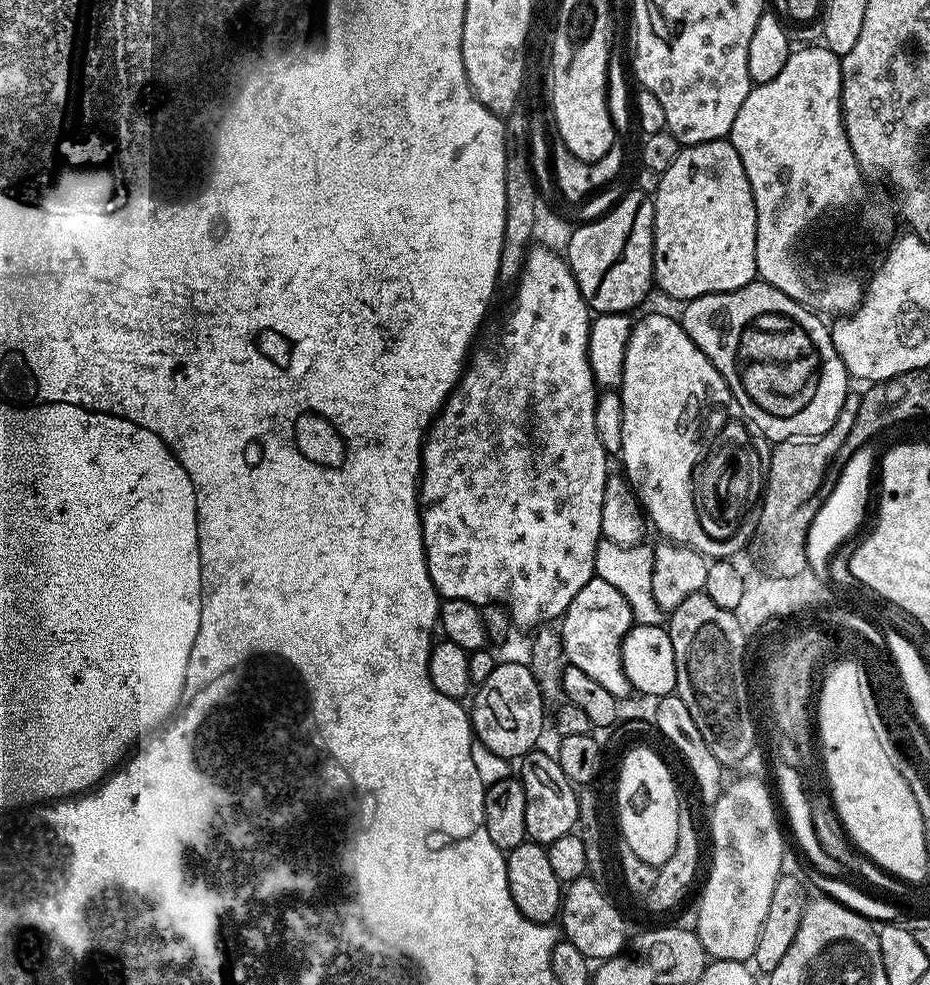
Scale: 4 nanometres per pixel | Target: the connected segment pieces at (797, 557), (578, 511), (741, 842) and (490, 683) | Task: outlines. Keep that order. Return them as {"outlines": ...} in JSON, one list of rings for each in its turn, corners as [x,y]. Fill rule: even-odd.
{"outlines":[[[[849,394],[834,426],[830,426],[826,434],[779,441],[773,447],[776,449],[773,450],[772,457],[769,460],[767,457],[766,483],[762,488],[762,503],[758,508],[758,516],[760,512],[760,540],[764,543],[764,560],[773,568],[773,573],[777,577],[796,578],[800,571],[804,572],[808,567],[807,554],[803,550],[805,525],[784,523],[795,508],[800,508],[820,496],[826,466],[830,466],[834,454],[842,450],[842,442],[846,442],[846,434],[850,434],[850,430],[854,427],[854,418],[858,418],[859,405],[860,396]]],[[[533,246],[528,250],[524,269],[514,285],[516,297],[512,300],[512,313],[500,324],[493,344],[473,347],[466,361],[464,372],[456,389],[448,395],[448,401],[440,409],[428,435],[424,437],[422,449],[422,471],[418,481],[420,494],[420,521],[424,553],[430,570],[430,578],[436,591],[444,600],[465,600],[477,606],[498,604],[508,609],[508,617],[517,629],[535,629],[544,622],[556,622],[567,612],[574,594],[586,586],[596,575],[596,551],[602,539],[602,504],[606,490],[608,470],[606,462],[609,449],[604,449],[600,436],[596,433],[596,392],[598,385],[592,374],[592,363],[588,361],[588,343],[593,317],[588,303],[578,290],[578,282],[570,270],[567,259],[559,252],[543,246]],[[528,423],[540,431],[540,472],[536,469],[536,448],[532,445],[532,436],[528,433]]],[[[748,776],[745,780],[736,780],[732,785],[730,784],[721,791],[716,803],[710,808],[712,812],[712,869],[708,872],[708,881],[704,884],[700,905],[696,908],[694,931],[712,960],[748,962],[752,960],[754,950],[758,946],[758,934],[762,930],[762,922],[766,922],[766,909],[770,907],[774,886],[782,874],[783,868],[780,867],[784,864],[785,833],[778,819],[778,808],[774,803],[773,793],[770,788],[770,793],[768,793],[767,786],[758,777]]],[[[508,660],[505,664],[504,661],[497,662],[490,678],[479,684],[471,700],[470,719],[475,739],[484,743],[494,754],[512,762],[523,758],[539,745],[536,743],[544,732],[546,701],[536,675],[527,663],[519,664],[516,660]]]]}

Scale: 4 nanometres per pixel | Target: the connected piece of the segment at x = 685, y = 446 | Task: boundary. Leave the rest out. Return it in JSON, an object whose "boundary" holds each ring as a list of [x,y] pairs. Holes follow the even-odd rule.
{"boundary":[[[652,312],[649,316],[644,316],[641,320],[637,319],[632,328],[632,333],[628,339],[626,346],[626,358],[622,366],[622,378],[618,385],[618,393],[620,392],[620,424],[624,429],[620,432],[620,450],[618,456],[623,461],[623,475],[626,477],[632,490],[636,493],[637,499],[643,511],[646,513],[647,519],[650,521],[651,527],[657,528],[661,532],[665,541],[675,545],[684,545],[698,551],[707,558],[732,558],[735,557],[736,543],[735,539],[715,540],[710,538],[710,534],[706,534],[706,530],[702,530],[702,522],[698,522],[698,514],[694,510],[694,502],[692,501],[692,472],[696,469],[696,465],[700,463],[702,457],[717,443],[716,435],[724,428],[724,411],[727,410],[728,404],[733,403],[732,392],[728,388],[728,383],[722,378],[722,374],[710,362],[710,358],[706,358],[706,354],[702,354],[702,350],[698,350],[698,346],[686,334],[683,323],[679,319],[671,320],[668,316],[663,316],[660,312]],[[644,420],[649,420],[652,425],[644,428]]]}

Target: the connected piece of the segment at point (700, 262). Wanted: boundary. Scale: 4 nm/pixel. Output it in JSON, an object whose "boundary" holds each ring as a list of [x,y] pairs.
{"boundary":[[[727,140],[681,147],[670,170],[659,173],[654,191],[654,246],[652,275],[657,289],[679,302],[687,302],[715,292],[733,292],[757,279],[754,246],[756,245],[756,207],[742,158]]]}

